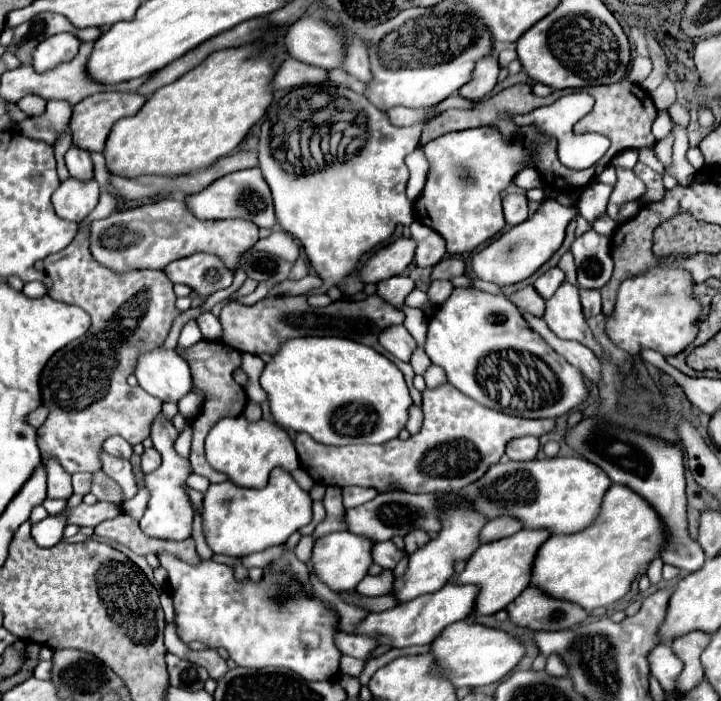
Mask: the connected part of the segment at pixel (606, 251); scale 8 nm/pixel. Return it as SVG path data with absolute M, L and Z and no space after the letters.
M594 230L582 234L572 244L572 254L578 270L578 286L582 290L600 290L612 276L610 240Z

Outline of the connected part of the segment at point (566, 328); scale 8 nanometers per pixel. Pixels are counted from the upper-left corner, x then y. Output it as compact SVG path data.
M562 282L562 286L552 294L552 298L546 300L546 312L544 320L548 328L558 336L566 340L578 340L596 354L600 352L598 342L594 340L584 316L582 306L578 298L578 286L572 286L570 282Z

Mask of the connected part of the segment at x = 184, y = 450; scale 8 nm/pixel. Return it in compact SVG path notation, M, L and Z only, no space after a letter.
M188 416L188 418L186 418L186 426L184 426L182 434L180 434L178 440L176 440L176 450L180 450L182 456L188 456L188 454L190 454L190 442L192 442L192 418L194 418L194 416Z

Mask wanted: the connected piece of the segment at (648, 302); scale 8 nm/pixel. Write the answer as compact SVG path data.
M652 268L646 274L628 278L618 290L616 310L608 320L608 336L628 354L642 348L658 350L664 356L678 354L696 338L696 322L700 320L700 302L692 296L692 282L686 270Z

